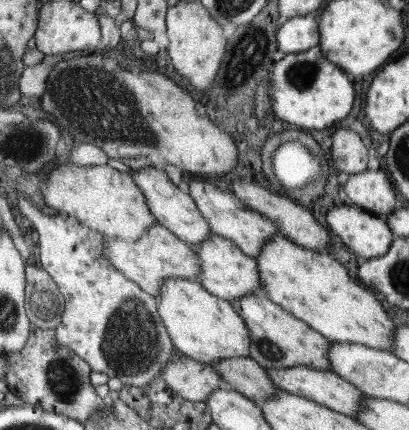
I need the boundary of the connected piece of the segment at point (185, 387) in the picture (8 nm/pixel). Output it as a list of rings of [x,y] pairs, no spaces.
[[[185,354],[172,358],[160,377],[172,393],[176,392],[191,402],[205,402],[216,388],[226,388],[212,365],[196,361]]]

